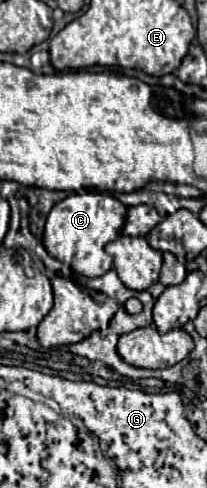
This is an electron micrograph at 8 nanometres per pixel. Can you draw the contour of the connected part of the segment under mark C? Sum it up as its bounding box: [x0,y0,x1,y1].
[44,191,126,277]

